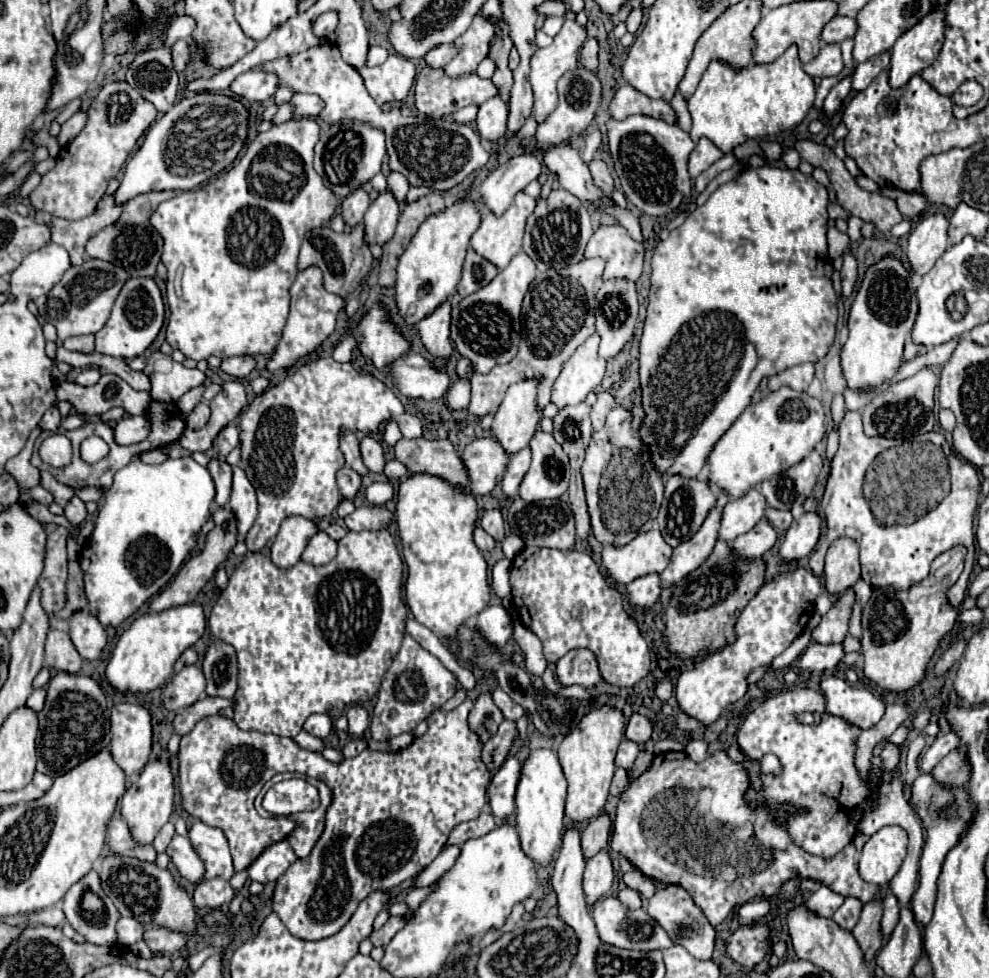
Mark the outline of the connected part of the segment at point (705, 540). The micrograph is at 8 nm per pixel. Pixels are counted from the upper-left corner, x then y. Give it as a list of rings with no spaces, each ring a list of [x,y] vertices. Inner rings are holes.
[[[719,492],[715,506],[709,510],[703,526],[697,530],[697,534],[687,540],[681,542],[677,548],[673,548],[673,556],[669,566],[661,572],[661,584],[671,586],[675,582],[679,582],[685,574],[693,572],[697,566],[701,566],[701,562],[711,554],[717,536],[719,536],[719,526],[721,526],[721,512],[723,506],[729,502],[729,496],[725,492]]]

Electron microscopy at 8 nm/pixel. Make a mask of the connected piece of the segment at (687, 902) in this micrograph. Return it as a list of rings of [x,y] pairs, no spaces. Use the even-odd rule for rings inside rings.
[[[667,886],[657,890],[647,902],[647,914],[659,922],[659,926],[669,934],[675,944],[685,946],[695,958],[709,960],[715,948],[715,926],[705,918],[703,910],[695,904],[693,896],[681,886]]]

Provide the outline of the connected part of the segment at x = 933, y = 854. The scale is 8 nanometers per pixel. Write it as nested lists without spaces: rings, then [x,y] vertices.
[[[921,772],[913,782],[911,802],[913,802],[913,808],[917,810],[919,820],[927,828],[927,840],[925,840],[923,856],[919,862],[921,864],[919,888],[911,900],[915,920],[925,926],[925,924],[929,924],[929,920],[933,916],[933,904],[935,904],[935,892],[937,892],[935,882],[941,872],[941,862],[943,862],[945,854],[953,848],[953,842],[957,842],[957,834],[961,834],[961,830],[965,830],[965,822],[969,822],[969,798],[965,798],[963,788],[943,788],[941,784],[937,784],[931,778],[931,774]]]

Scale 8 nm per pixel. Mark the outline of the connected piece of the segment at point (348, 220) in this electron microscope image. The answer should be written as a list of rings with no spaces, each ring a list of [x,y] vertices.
[[[357,188],[357,190],[351,192],[347,198],[343,198],[341,212],[343,212],[345,224],[355,226],[355,224],[363,222],[363,216],[365,216],[369,204],[371,204],[371,198],[369,198],[369,194],[365,192],[365,188]]]

